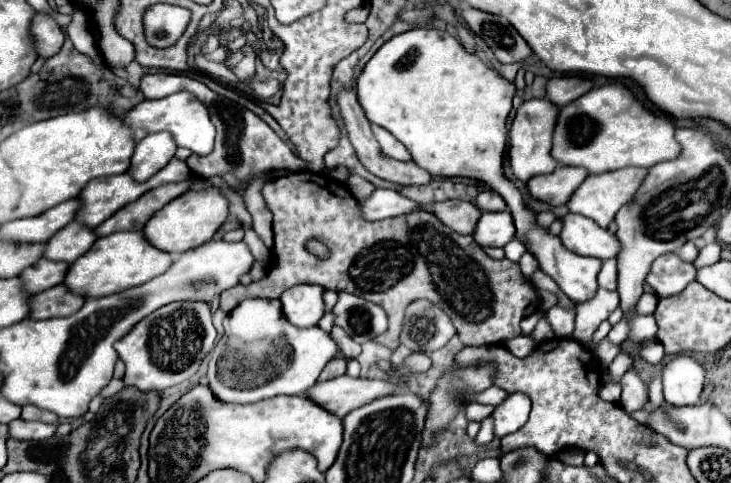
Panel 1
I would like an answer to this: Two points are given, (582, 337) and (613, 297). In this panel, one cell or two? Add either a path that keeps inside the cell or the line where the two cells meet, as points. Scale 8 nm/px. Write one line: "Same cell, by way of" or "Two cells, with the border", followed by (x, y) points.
Same cell, by way of (587, 333), (589, 323)

